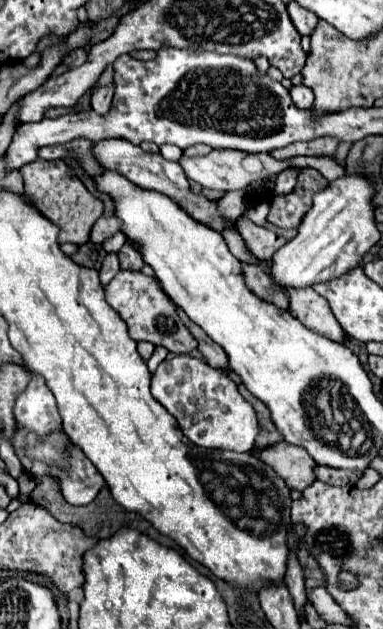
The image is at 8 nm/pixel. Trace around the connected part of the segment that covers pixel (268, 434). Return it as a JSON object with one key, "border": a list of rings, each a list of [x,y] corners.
{"border":[[[239,384],[239,392],[241,392],[243,398],[255,408],[257,418],[259,418],[259,436],[257,436],[255,444],[257,444],[259,448],[265,448],[265,446],[271,446],[271,444],[275,444],[275,442],[281,442],[281,436],[279,436],[279,432],[275,430],[275,426],[273,426],[273,422],[271,422],[271,418],[269,418],[269,410],[265,408],[265,404],[259,404],[259,400],[253,398],[243,384]]]}

